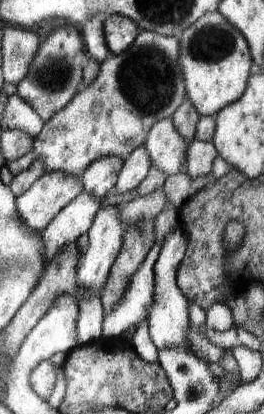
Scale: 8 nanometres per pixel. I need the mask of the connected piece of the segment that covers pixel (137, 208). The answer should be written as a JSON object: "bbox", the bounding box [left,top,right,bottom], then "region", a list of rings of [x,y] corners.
{"bbox":[119,189,169,227],"region":[[[162,189],[139,196],[138,199],[119,206],[120,221],[125,227],[129,227],[139,221],[154,220],[168,203],[169,200]]]}

